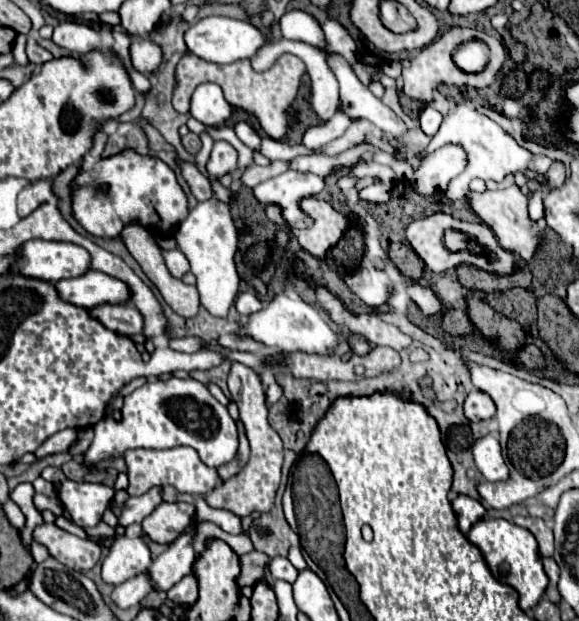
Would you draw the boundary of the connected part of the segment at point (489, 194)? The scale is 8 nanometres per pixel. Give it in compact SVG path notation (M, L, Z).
M511 185L501 191L485 191L485 193L469 193L467 195L471 209L483 219L483 223L497 235L499 245L517 253L523 261L531 261L537 249L545 243L545 237L535 229L535 221L529 217L527 197L519 191L517 185Z

